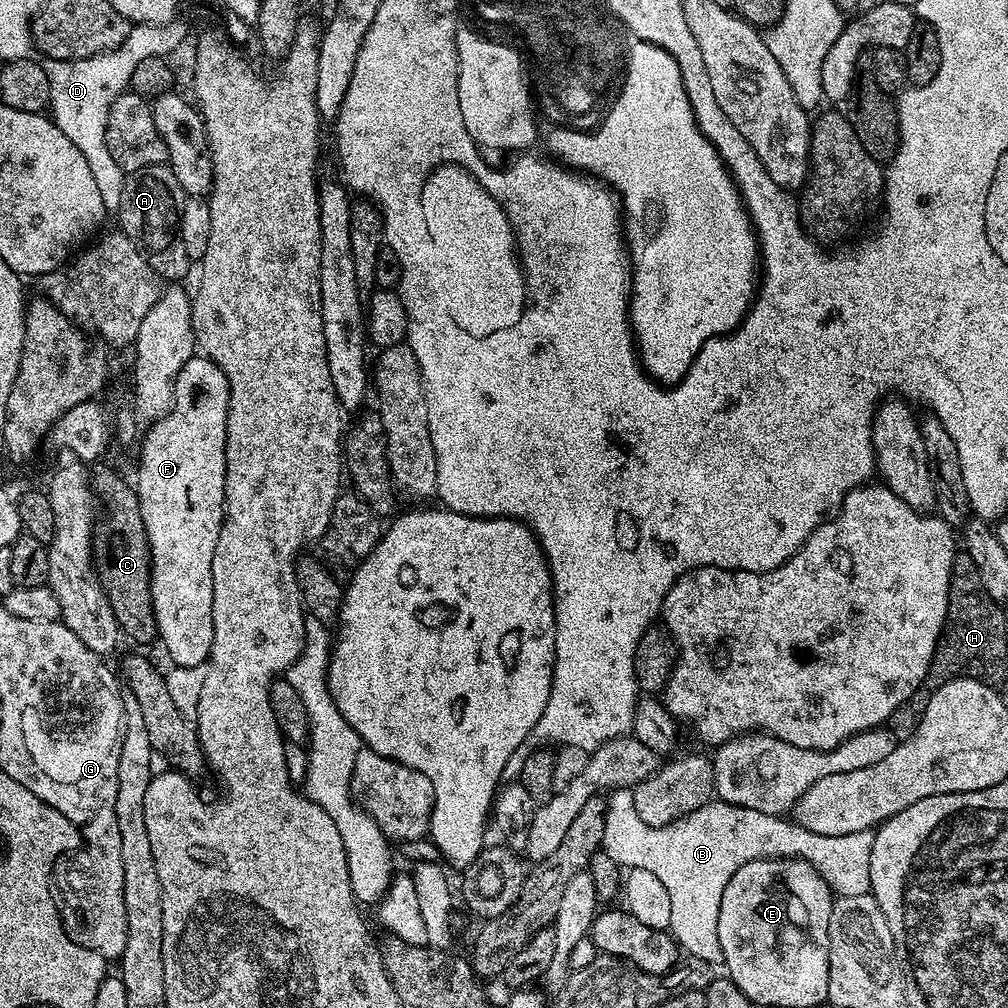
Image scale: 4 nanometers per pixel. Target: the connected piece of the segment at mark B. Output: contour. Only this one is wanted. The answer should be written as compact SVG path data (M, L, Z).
M617 788L607 799L606 825L603 831L601 851L612 858L621 868L648 870L662 881L670 897L670 935L689 957L701 959L716 966L724 959L718 942L718 911L721 898L730 878L746 864L765 858L795 858L805 860L818 870L818 874L829 884L836 896L866 896L872 891L870 882L870 850L873 833L823 836L801 828L783 817L769 817L749 807L735 807L721 800L711 800L682 819L666 826L647 826L634 810L632 788Z

